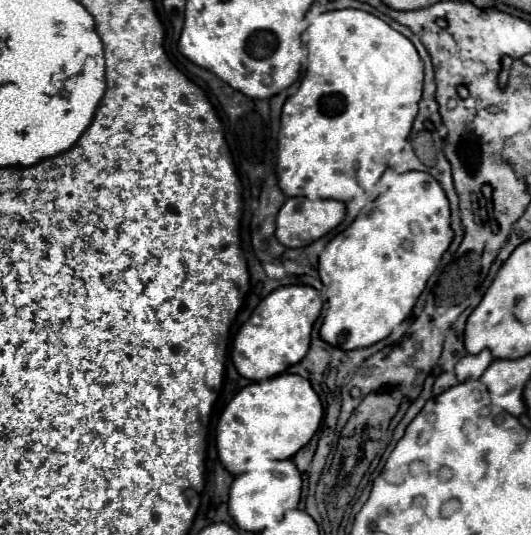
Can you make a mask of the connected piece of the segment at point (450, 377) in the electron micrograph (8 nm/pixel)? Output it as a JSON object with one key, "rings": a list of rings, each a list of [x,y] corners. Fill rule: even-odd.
{"rings":[[[453,372],[441,374],[441,376],[435,380],[435,384],[433,384],[433,394],[437,396],[437,394],[441,394],[441,392],[449,390],[449,388],[451,388],[451,386],[455,386],[455,384],[457,384],[457,378],[455,378],[455,374],[453,374]]]}

